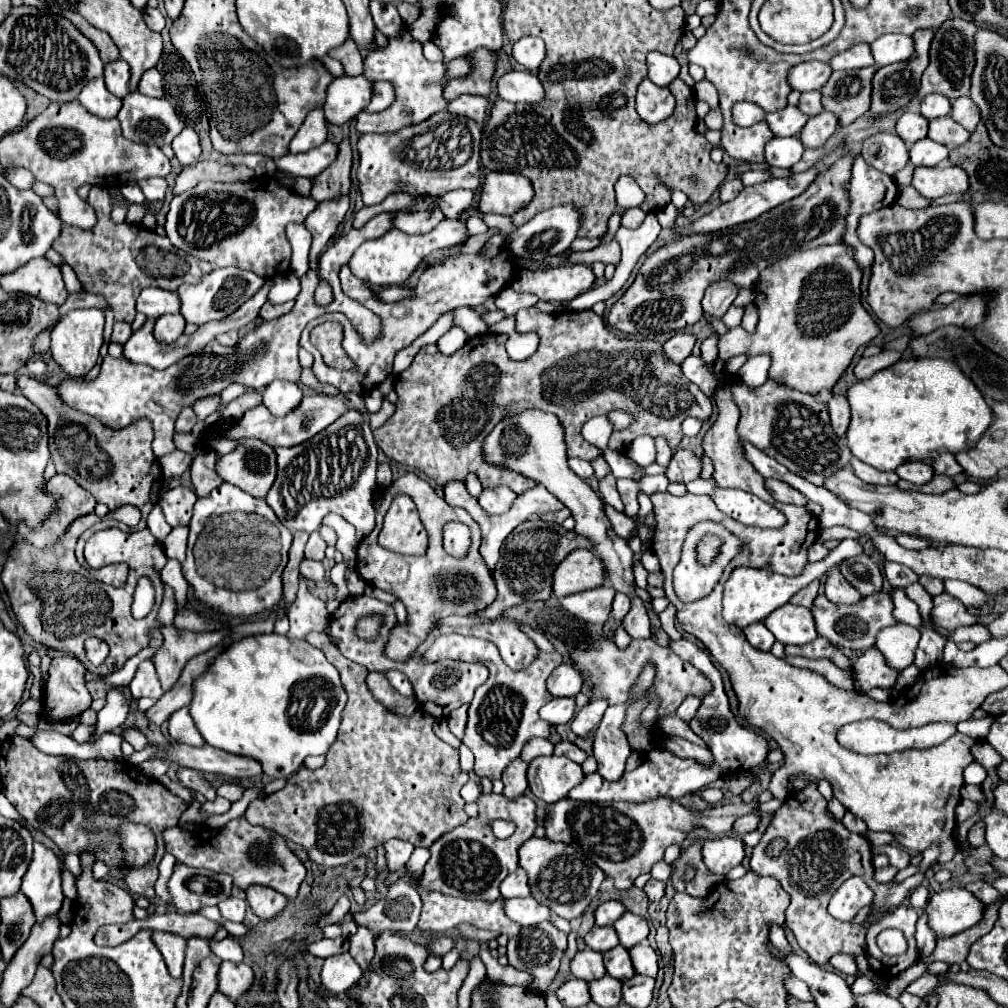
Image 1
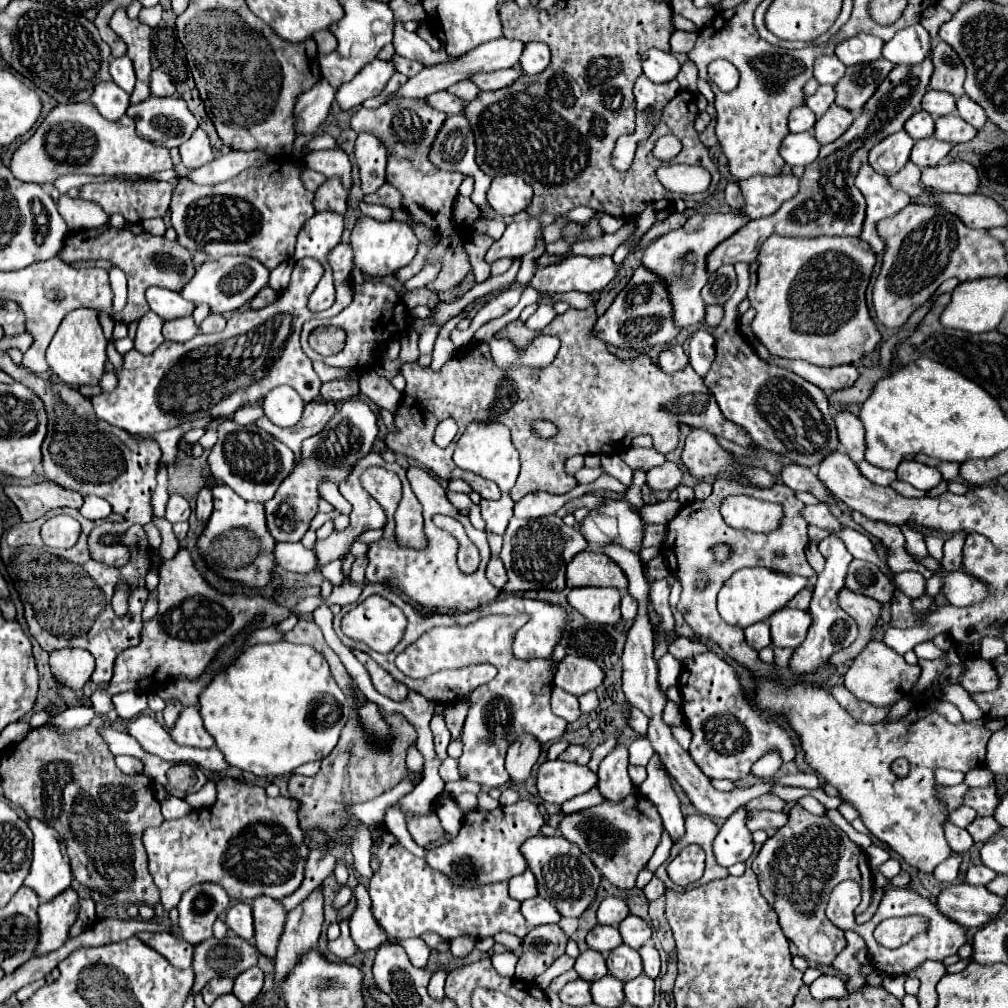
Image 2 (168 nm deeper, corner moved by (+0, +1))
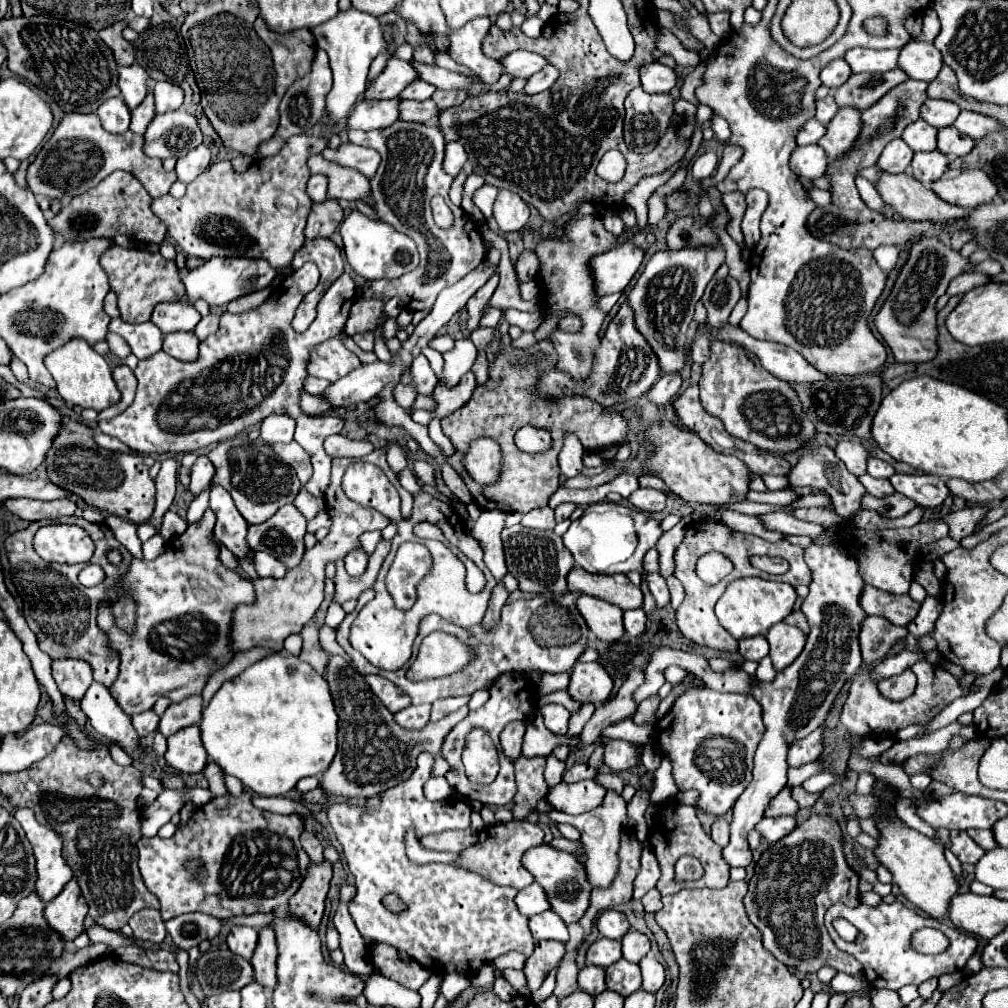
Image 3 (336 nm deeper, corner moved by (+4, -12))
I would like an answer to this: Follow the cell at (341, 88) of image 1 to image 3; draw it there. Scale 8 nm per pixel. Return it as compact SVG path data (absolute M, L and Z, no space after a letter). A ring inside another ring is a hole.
M388 59L384 71L368 83L368 89L364 91L364 101L380 101L380 99L394 99L400 95L400 91L416 79L416 71L412 71L412 65L408 61L400 59Z

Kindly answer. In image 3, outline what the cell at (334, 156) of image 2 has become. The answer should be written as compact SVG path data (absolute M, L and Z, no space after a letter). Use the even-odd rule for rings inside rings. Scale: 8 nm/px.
M312 175L308 181L308 195L312 197L314 203L326 201L326 187L328 187L328 177L326 175Z

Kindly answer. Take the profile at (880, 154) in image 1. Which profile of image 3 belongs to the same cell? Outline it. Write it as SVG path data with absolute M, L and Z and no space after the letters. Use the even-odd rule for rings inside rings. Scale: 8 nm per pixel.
M896 139L884 147L876 167L884 173L904 173L912 161L912 155L914 151L902 139Z

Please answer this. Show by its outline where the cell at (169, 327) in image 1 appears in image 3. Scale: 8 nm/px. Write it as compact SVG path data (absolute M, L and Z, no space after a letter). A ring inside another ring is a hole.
M168 333L162 349L180 361L192 361L198 355L198 343L194 333Z

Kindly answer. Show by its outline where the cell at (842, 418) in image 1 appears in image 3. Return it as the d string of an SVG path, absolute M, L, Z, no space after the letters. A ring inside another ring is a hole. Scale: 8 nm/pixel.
M844 439L838 441L836 449L834 449L836 457L846 465L846 469L860 477L866 473L866 461L868 461L868 451L860 441L852 441L852 439Z

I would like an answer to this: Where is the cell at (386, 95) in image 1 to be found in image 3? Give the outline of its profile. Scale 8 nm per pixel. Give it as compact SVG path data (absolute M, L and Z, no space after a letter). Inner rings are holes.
M414 81L414 83L410 83L410 85L400 93L400 97L404 97L404 99L426 99L426 97L430 97L434 91L436 91L436 89L434 89L432 85L424 83L424 81Z

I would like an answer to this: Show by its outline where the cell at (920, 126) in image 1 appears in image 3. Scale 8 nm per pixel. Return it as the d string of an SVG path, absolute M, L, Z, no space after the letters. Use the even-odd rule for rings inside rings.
M918 119L908 129L904 129L902 139L908 143L912 151L932 151L936 149L936 129L928 125L924 119Z

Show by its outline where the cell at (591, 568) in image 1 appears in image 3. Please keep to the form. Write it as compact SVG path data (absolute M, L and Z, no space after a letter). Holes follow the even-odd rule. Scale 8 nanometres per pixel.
M574 567L568 573L568 591L600 597L620 609L642 607L642 591L628 581L626 575L592 575L582 567Z

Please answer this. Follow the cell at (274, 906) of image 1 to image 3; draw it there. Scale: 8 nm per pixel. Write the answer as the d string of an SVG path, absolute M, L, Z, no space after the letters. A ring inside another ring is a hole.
M262 927L258 933L258 947L250 959L254 967L254 977L260 985L266 989L276 987L276 957L278 957L278 945L276 935L270 927Z

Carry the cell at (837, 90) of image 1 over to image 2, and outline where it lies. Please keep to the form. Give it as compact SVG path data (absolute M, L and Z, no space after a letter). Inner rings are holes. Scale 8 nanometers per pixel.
M886 58L848 66L846 74L836 84L836 104L848 108L850 112L860 112L892 68L894 64Z

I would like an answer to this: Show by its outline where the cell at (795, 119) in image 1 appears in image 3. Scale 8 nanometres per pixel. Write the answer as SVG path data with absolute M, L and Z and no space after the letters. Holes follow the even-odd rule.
M810 119L810 121L806 121L806 123L800 127L800 131L798 131L798 135L796 135L796 143L798 143L798 145L818 143L818 139L820 139L824 133L826 133L826 127L824 127L822 123L818 123L816 119Z

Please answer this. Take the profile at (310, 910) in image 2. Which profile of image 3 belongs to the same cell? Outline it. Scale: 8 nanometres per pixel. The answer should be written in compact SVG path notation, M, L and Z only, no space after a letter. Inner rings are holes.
M328 861L320 865L310 865L304 883L300 885L298 893L290 899L290 915L296 915L308 927L318 929L322 913L324 913L324 899L328 893L328 883L332 879L332 865Z

